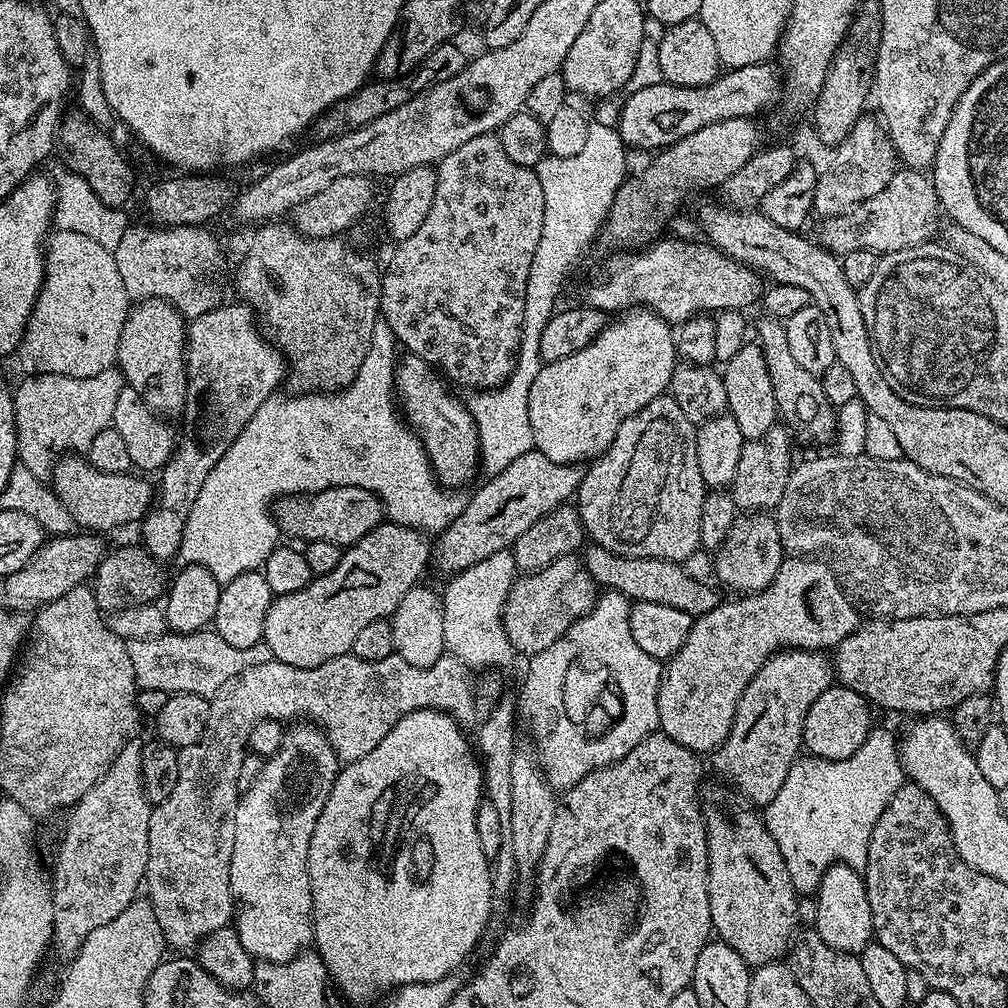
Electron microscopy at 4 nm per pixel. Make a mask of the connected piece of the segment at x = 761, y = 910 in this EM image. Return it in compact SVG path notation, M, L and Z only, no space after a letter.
M724 782L719 783L705 783L700 793L700 812L704 816L708 843L708 897L712 926L715 935L731 946L749 966L774 964L783 957L780 955L784 951L784 955L789 951L797 935L798 893L792 885L786 858L782 858L782 850L764 824L763 815L757 811L752 801L740 795L735 788Z

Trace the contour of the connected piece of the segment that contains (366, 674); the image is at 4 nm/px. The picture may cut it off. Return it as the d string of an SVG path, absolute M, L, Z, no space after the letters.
M349 654L334 658L317 668L299 668L298 666L290 666L289 664L283 664L272 659L264 665L250 666L236 677L230 678L208 700L208 717L206 718L206 726L204 727L202 738L198 742L194 742L194 746L186 746L179 749L178 783L175 784L174 790L170 790L170 798L166 798L161 804L153 807L152 817L150 818L150 850L148 851L148 865L144 871L144 884L146 885L146 892L148 888L146 899L151 904L154 914L158 918L158 926L162 930L165 941L171 947L173 944L176 948L191 948L192 950L202 940L206 939L207 936L214 934L220 928L229 927L230 921L233 919L234 909L232 907L232 891L230 890L230 858L234 854L234 822L232 819L236 816L236 805L242 795L238 786L238 770L242 770L242 762L249 751L248 739L250 738L250 730L254 725L263 720L292 722L297 718L303 718L305 721L319 726L328 735L330 746L336 751L337 760L341 762L357 760L362 758L362 754L370 754L370 750L374 750L374 746L378 746L378 742L382 742L382 738L386 738L386 734L390 734L393 726L406 714L417 712L423 708L432 708L436 712L445 712L447 716L451 716L453 720L464 726L468 726L472 719L475 721L477 719L476 692L472 689L472 676L468 672L471 672L469 665L465 664L463 660L458 660L455 656L447 654L438 662L434 662L434 666L422 666L421 668L410 666L410 662L406 662L395 654L382 658L378 662L366 662L362 658Z

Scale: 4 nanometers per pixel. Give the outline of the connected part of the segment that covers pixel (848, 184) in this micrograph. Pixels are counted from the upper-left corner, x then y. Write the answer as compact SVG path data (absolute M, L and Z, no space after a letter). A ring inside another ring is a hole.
M869 118L856 121L850 134L835 145L836 153L828 164L828 169L821 171L816 177L812 212L820 218L840 216L850 212L863 200L874 198L874 194L882 194L890 182L892 175L898 171L898 157L892 147L892 141L885 129Z

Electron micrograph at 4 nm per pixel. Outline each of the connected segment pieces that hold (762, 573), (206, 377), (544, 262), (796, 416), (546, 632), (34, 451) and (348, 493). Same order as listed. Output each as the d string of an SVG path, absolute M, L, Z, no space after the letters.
M767 511L737 515L729 533L714 552L714 576L736 594L766 590L774 582L774 574L782 566L786 553L776 525L775 515Z
M221 303L206 314L191 317L186 324L186 412L192 415L196 440L188 436L177 443L168 463L159 473L160 488L158 484L158 495L154 500L156 509L149 511L142 521L142 546L161 562L175 561L176 551L180 549L180 534L194 506L194 498L198 498L198 490L202 490L202 482L206 482L206 474L218 466L218 458L230 450L234 438L242 434L258 406L262 406L262 402L266 402L266 398L270 398L279 389L276 387L286 380L284 353L265 337L252 305L235 303Z
M591 121L580 153L567 158L549 154L534 170L543 192L542 237L535 250L534 262L530 264L516 367L499 388L477 391L466 400L468 413L478 430L480 463L488 476L497 476L506 470L506 466L510 466L514 458L522 458L522 454L533 451L528 395L534 378L538 378L538 370L544 364L541 358L542 333L556 311L556 300L562 290L564 276L598 230L603 229L617 190L627 179L626 151L617 127Z
M764 318L760 325L755 325L754 336L760 345L760 349L764 352L766 358L766 366L770 372L771 385L774 386L775 402L779 417L786 421L785 425L793 432L795 439L806 444L826 444L831 443L835 439L838 426L837 409L827 398L827 394L822 386L821 379L811 374L808 370L802 368L798 364L792 364L794 354L790 354L790 341L786 336L784 329L785 321L775 318Z
M575 555L558 558L547 564L545 568L538 569L537 572L521 575L512 584L510 594L504 603L506 636L510 638L513 649L517 653L535 654L546 650L546 646L558 642L562 638L562 634L566 634L566 630L570 628L575 620L592 611L592 606L597 599L598 585L593 580L592 575L584 568L583 563Z
M115 367L88 378L63 377L62 374L25 375L20 385L15 385L14 422L16 423L16 454L18 462L30 470L40 481L47 481L57 460L65 454L80 454L94 442L94 437L110 427L114 418L114 405L126 381Z
M342 486L341 488L327 488L321 492L311 494L297 494L287 497L280 509L274 512L276 525L285 537L293 536L296 542L309 540L321 540L322 542L334 542L341 546L351 546L358 543L370 530L374 530L385 519L384 504L370 490L362 490L362 486Z

